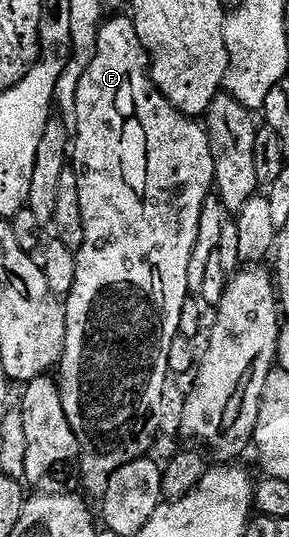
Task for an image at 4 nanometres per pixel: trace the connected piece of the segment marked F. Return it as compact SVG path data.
M113 16L110 22L108 19L98 30L95 56L91 64L87 64L83 80L79 80L79 92L75 92L75 112L72 121L77 122L77 135L75 132L71 138L71 168L79 180L79 208L83 208L83 244L75 252L75 284L63 302L67 336L59 363L59 385L65 419L68 420L77 440L78 455L75 466L81 469L81 486L87 493L100 496L104 494L111 476L119 468L123 468L123 464L146 457L150 453L149 445L157 434L157 413L160 412L161 401L165 398L165 381L170 381L171 378L171 344L179 337L183 304L191 298L187 284L187 264L190 263L191 252L194 251L200 213L215 186L215 160L211 156L211 144L204 125L190 115L180 114L153 85L150 71L147 69L147 55L135 32L133 19L129 16Z

